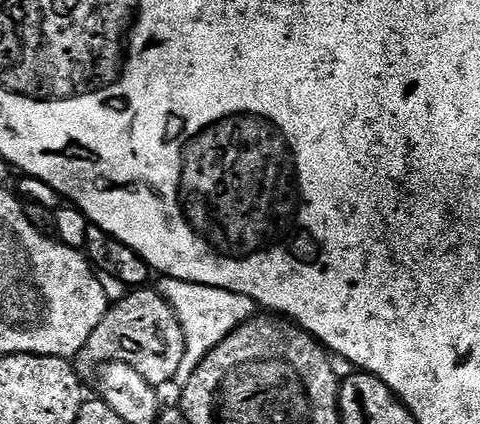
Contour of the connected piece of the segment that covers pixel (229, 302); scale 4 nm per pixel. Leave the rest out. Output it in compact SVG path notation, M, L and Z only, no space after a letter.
M167 277L159 280L158 290L160 295L176 312L178 321L182 325L184 334L184 352L182 353L182 365L178 365L178 373L175 377L177 384L183 385L190 381L194 369L227 335L234 333L243 323L257 314L258 305L250 297L230 293L226 289L207 287L201 283L191 283L181 279Z

